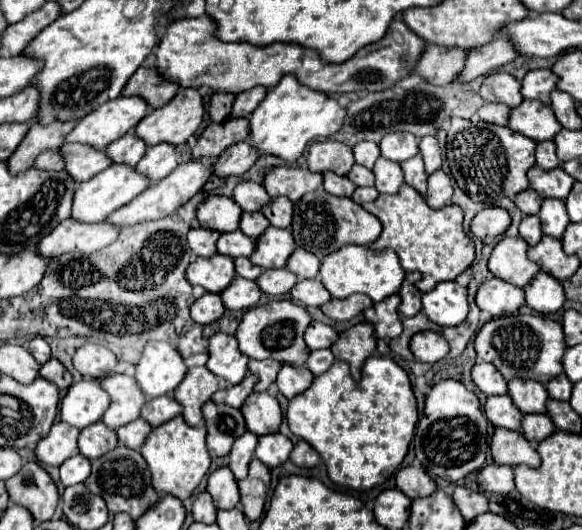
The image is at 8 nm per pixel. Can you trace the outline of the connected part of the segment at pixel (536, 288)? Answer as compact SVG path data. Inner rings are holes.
M539 270L535 278L525 286L525 300L527 306L539 314L555 314L565 302L563 286L551 274Z

